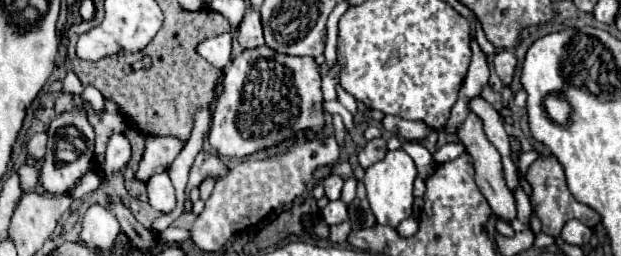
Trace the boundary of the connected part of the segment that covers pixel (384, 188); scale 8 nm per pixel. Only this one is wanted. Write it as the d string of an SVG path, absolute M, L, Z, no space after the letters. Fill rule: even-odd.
M388 151L388 155L380 161L374 163L372 167L366 169L364 175L364 185L366 185L366 193L368 193L368 203L370 209L376 217L376 223L380 225L388 225L388 227L398 227L400 221L404 221L406 217L412 215L412 183L416 179L416 165L412 161L412 157L406 151Z

